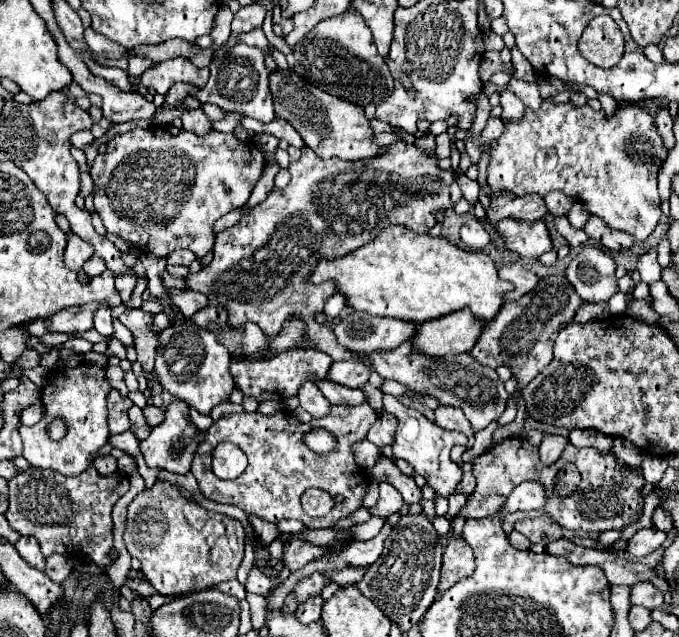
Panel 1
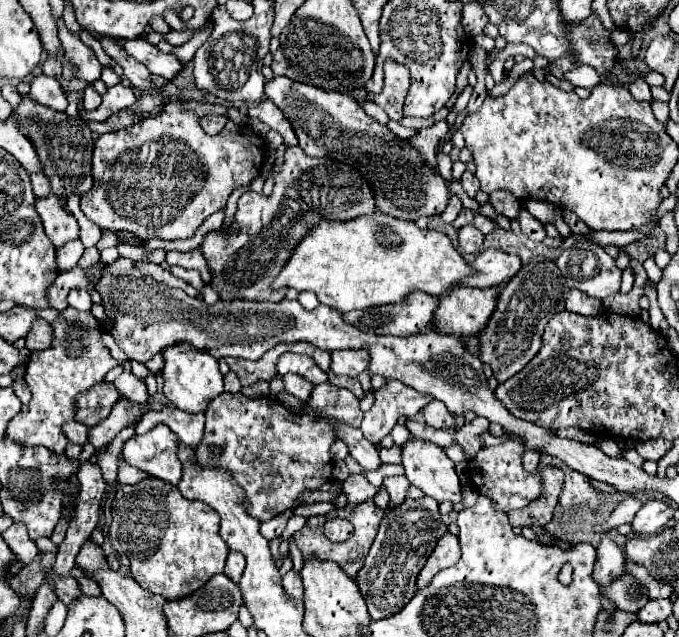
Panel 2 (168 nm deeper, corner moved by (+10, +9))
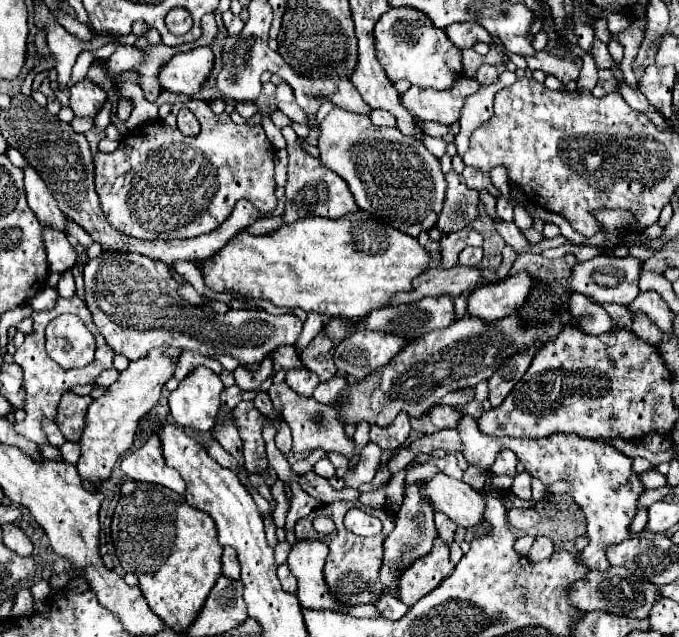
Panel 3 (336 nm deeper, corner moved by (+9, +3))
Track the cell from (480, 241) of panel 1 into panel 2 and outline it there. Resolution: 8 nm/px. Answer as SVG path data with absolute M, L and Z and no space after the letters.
M464 226L458 230L458 242L460 242L460 248L466 252L466 254L474 254L474 252L480 252L482 250L482 232L476 230L474 226Z

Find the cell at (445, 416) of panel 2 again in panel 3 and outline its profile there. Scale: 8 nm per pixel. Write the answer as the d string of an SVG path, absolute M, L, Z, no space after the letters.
M433 406L429 410L429 418L437 430L441 428L455 428L455 422L459 420L461 412L457 412L453 406Z

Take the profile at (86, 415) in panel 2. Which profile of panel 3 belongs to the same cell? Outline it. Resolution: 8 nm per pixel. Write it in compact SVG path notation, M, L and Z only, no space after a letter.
M67 392L67 396L63 396L63 400L59 402L59 416L55 422L59 424L61 432L69 442L81 440L85 428L85 414L91 402L91 396L79 396L73 392Z

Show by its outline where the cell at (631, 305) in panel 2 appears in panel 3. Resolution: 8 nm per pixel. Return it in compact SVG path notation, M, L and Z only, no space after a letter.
M629 310L629 312L631 312L631 330L641 340L645 340L645 342L649 342L653 346L661 344L661 332L659 332L657 324L651 322L645 312L633 312L633 310Z

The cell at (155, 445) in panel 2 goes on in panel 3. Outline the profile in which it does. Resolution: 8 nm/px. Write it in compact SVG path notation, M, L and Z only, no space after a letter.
M155 434L149 436L141 448L135 448L121 458L121 470L131 480L153 482L175 490L177 494L183 494L183 478L179 476L179 472L175 472L175 468L167 466L159 436Z

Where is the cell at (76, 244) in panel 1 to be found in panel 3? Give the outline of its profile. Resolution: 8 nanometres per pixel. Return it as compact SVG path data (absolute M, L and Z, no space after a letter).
M31 166L25 168L25 192L27 192L29 208L35 212L43 228L67 234L67 218L59 210L55 198L47 190L41 176Z

